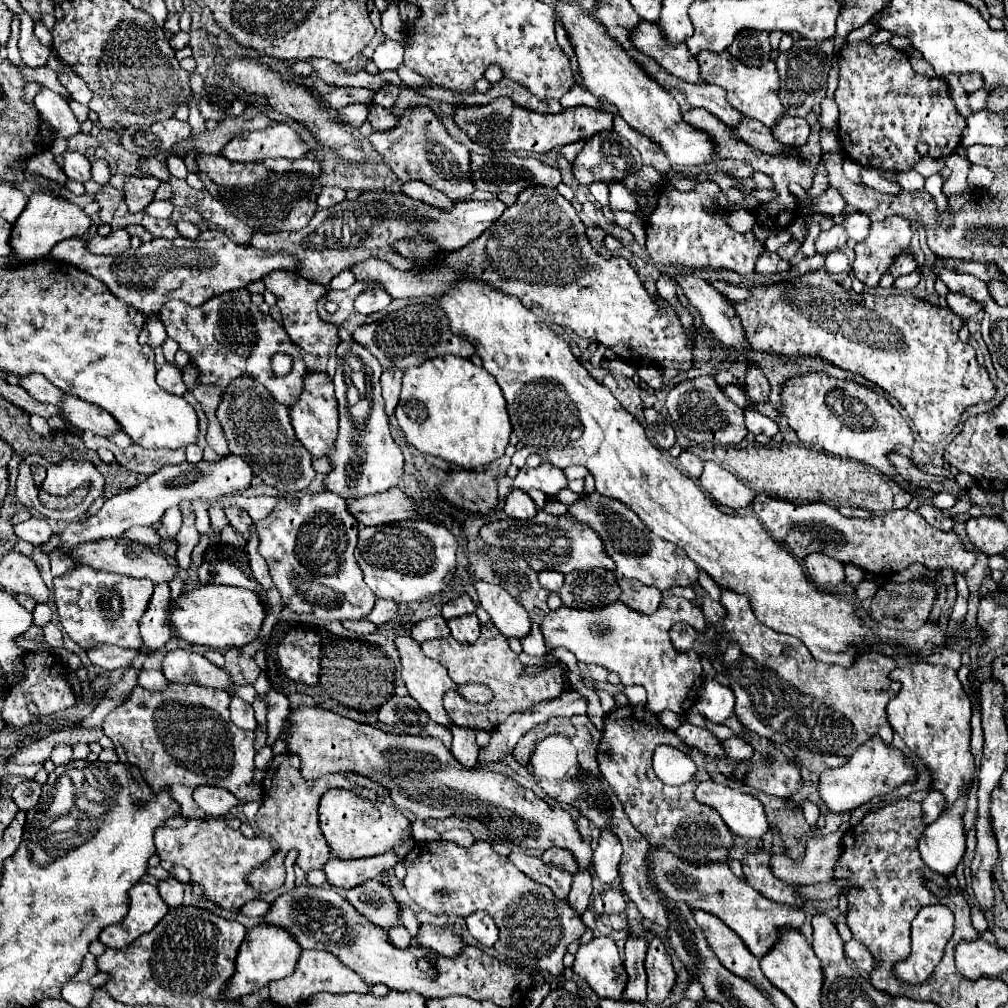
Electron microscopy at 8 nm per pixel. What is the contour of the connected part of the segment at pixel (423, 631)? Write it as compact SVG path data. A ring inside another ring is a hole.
M433 616L433 618L425 618L423 622L419 622L413 632L411 632L411 638L417 640L417 642L423 642L423 640L435 640L435 638L445 638L449 634L449 628L447 628L447 622L443 616Z

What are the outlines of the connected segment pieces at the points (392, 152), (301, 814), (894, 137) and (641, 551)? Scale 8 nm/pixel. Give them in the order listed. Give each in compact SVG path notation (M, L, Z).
M427 108L423 110L407 110L407 114L401 118L401 122L393 128L393 130L387 130L387 132L373 132L369 136L373 148L385 158L385 162L389 164L389 168L397 174L397 178L401 182L409 182L409 180L421 180L425 184L429 184L431 188L435 190L441 190L449 200L453 202L467 202L471 198L471 194L475 192L475 186L471 184L471 154L469 150L459 144L457 140L453 140L445 126L441 124L441 120Z
M291 752L277 754L267 768L267 776L263 780L263 804L255 816L255 824L277 842L279 856L285 856L287 850L297 848L299 850L297 866L303 872L323 868L323 864L331 858L331 848L323 838L323 832L319 828L319 816L317 816L319 800L331 788L353 790L361 798L377 800L375 792L351 786L351 782L343 774L327 774L319 780L303 780L303 776L299 772L299 756L291 754Z
M867 42L847 44L841 52L841 70L839 86L835 90L835 100L839 106L839 140L843 152L857 164L867 168L877 168L885 172L905 172L913 168L915 162L923 158L921 148L925 146L929 154L951 154L959 142L963 128L967 126L965 118L957 112L955 102L951 100L949 86L943 78L927 78L917 74L907 56L899 50L893 50L889 42L879 46L869 46Z
M601 494L581 496L581 500L573 506L569 506L569 514L587 522L605 542L607 554L617 564L617 576L619 578L635 578L647 586L655 586L661 592L673 588L673 586L695 586L699 578L699 570L691 558L681 552L679 546L661 540L655 536L625 504L613 498L605 498Z

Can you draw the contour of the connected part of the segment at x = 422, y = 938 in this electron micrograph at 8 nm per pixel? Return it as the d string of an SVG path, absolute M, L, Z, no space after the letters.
M419 924L417 942L425 948L431 948L431 950L447 956L447 958L455 958L463 948L463 940L459 936L451 934L445 928L433 926L433 924Z

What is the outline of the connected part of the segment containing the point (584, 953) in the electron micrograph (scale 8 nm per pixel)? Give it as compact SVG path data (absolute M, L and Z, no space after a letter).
M595 936L587 944L581 944L577 954L575 954L573 972L579 974L581 978L585 978L599 998L621 1000L623 990L627 986L627 972L623 968L621 958L619 958L619 950L617 950L615 942L609 936Z

